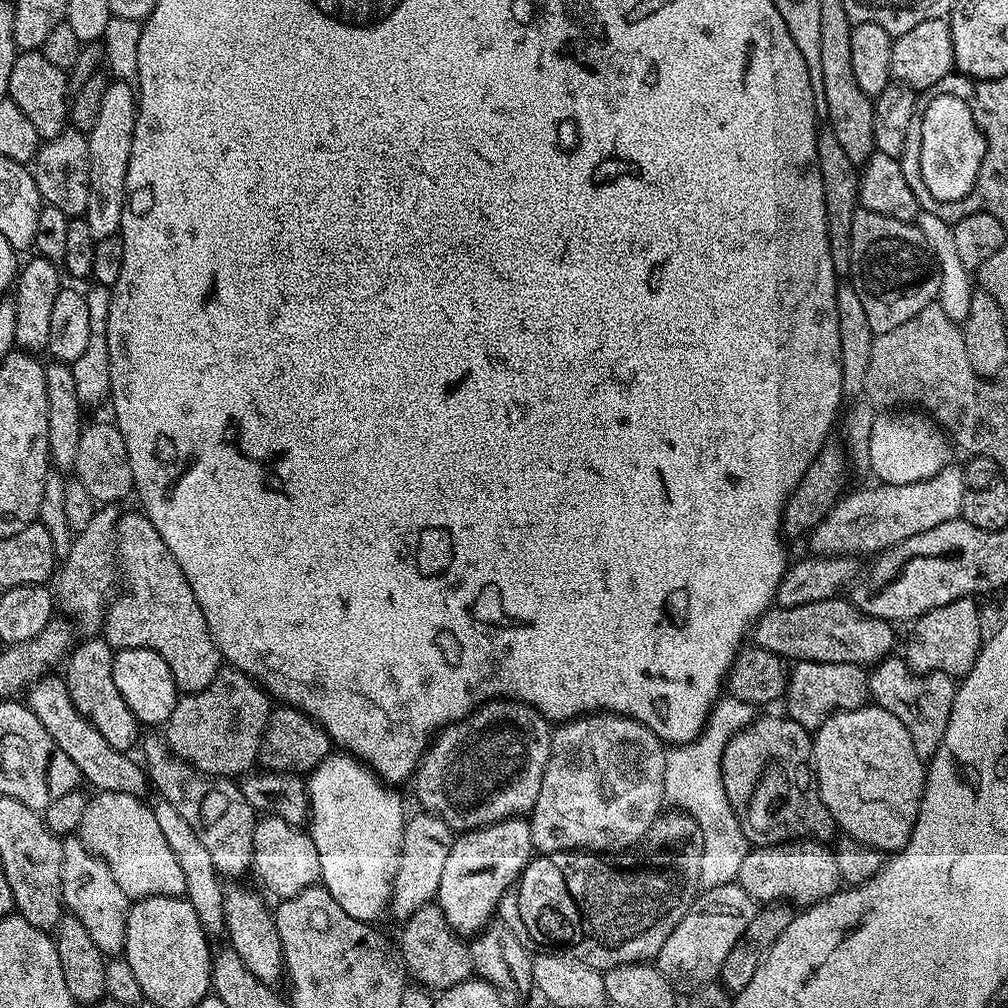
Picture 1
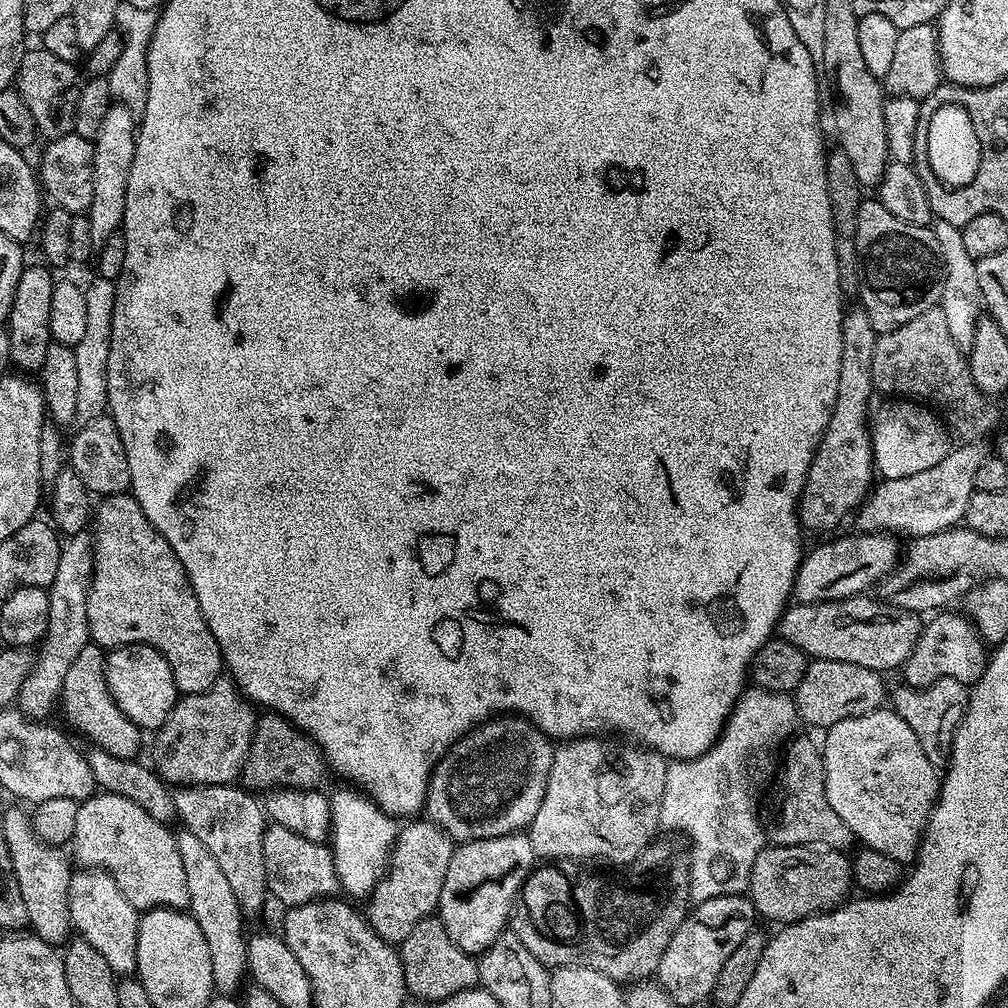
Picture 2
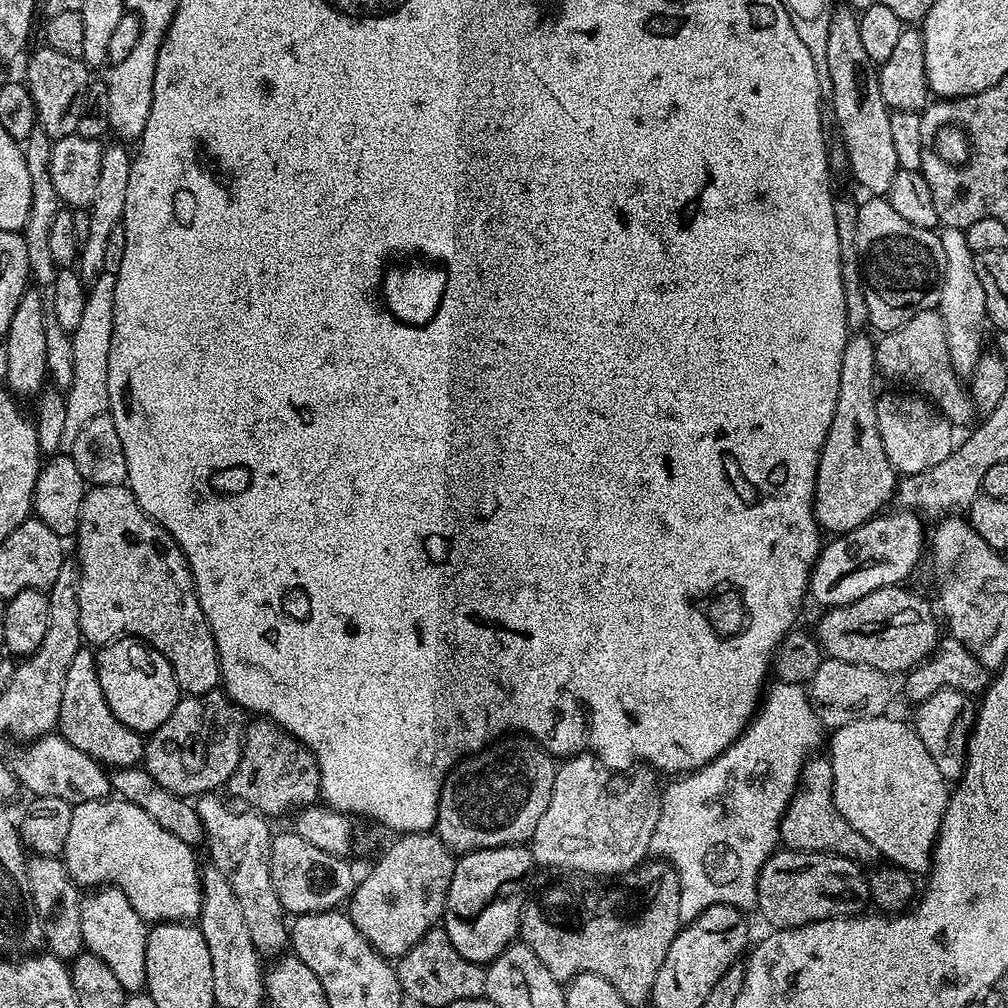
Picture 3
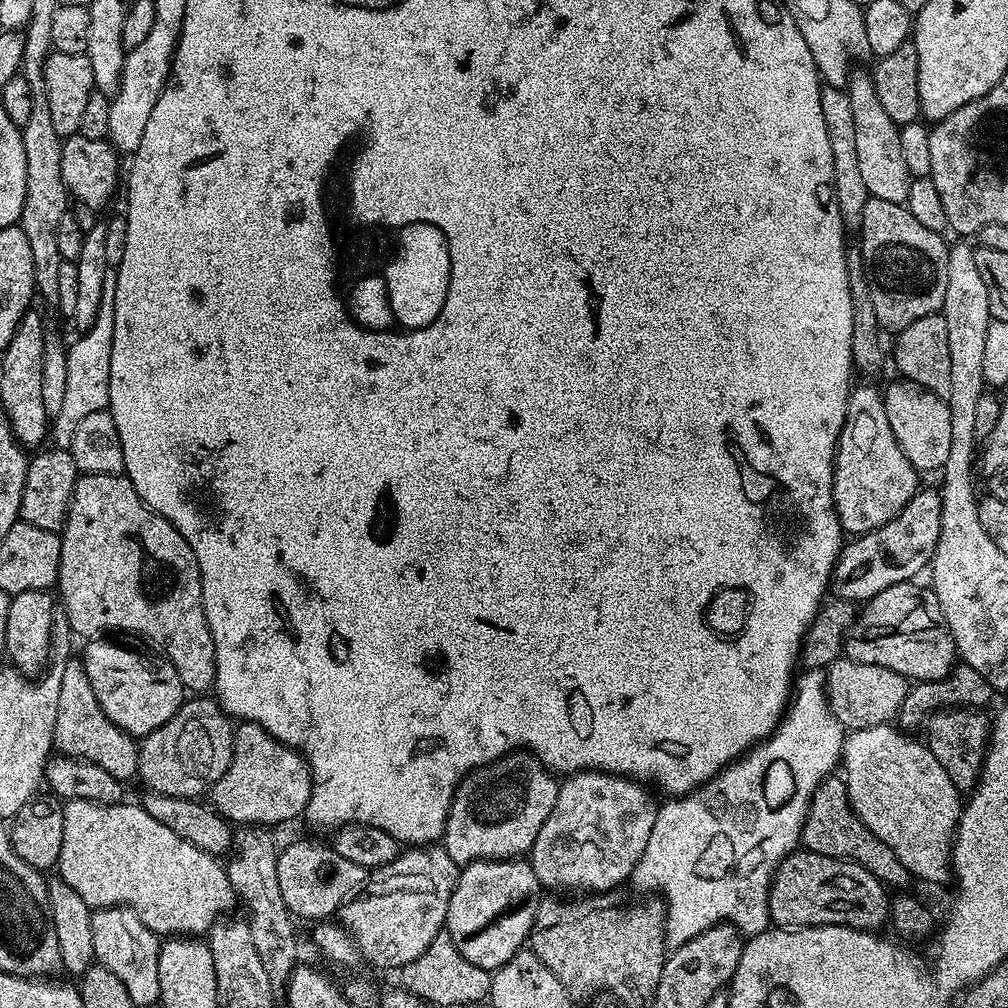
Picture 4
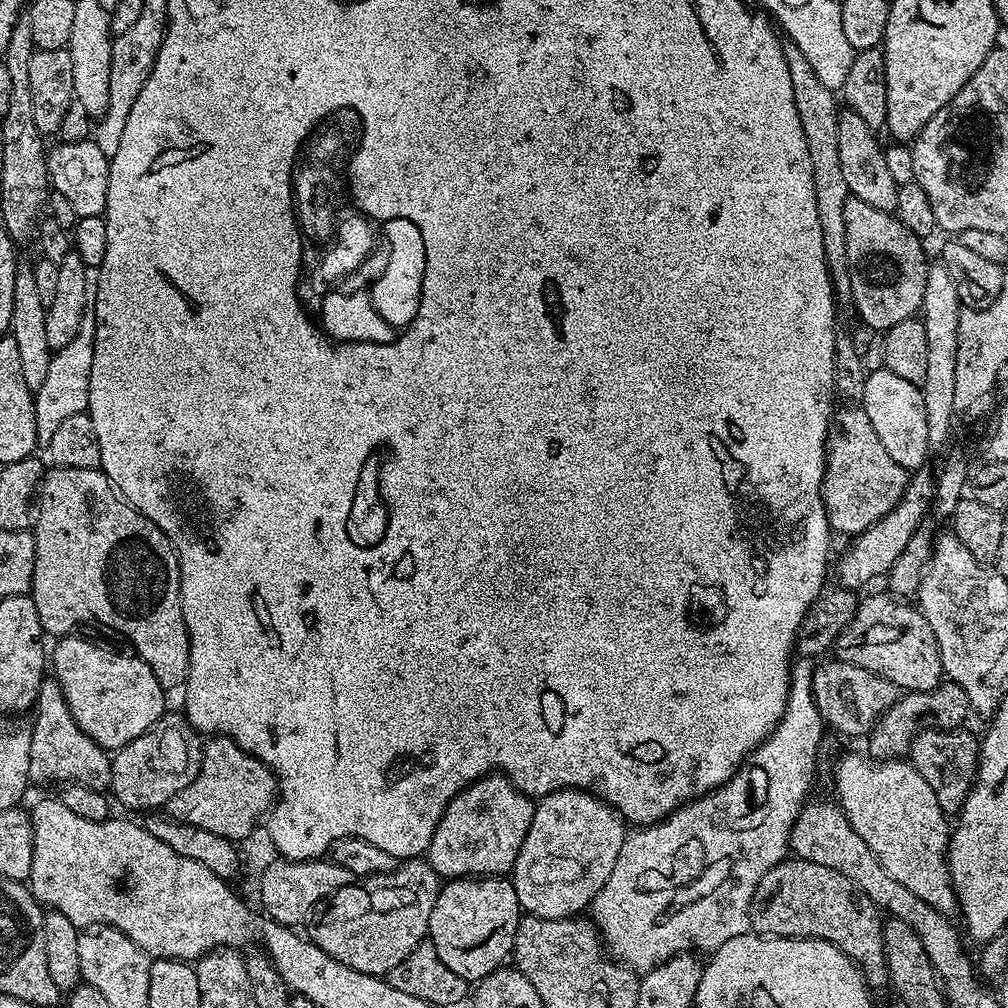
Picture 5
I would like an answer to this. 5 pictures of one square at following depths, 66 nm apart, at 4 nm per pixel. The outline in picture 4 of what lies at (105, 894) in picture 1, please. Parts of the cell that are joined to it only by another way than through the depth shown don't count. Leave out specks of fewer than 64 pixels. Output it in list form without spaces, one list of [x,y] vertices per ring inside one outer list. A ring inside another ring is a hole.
[[[121,906],[95,909],[92,912],[90,934],[94,940],[95,963],[110,970],[126,986],[126,991],[136,1006],[155,1005],[160,998],[158,954],[161,941],[157,933],[144,925],[134,909]]]

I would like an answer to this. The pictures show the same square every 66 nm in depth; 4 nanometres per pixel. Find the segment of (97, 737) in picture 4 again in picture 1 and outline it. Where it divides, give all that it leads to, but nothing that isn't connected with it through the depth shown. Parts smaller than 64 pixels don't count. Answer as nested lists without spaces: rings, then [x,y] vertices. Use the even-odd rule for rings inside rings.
[[[84,638],[72,648],[67,664],[66,679],[74,706],[78,706],[94,730],[98,730],[98,734],[102,734],[102,738],[106,738],[114,750],[131,753],[132,747],[141,743],[142,725],[130,706],[126,706],[122,694],[118,694],[118,685],[114,683],[114,650],[103,638]]]

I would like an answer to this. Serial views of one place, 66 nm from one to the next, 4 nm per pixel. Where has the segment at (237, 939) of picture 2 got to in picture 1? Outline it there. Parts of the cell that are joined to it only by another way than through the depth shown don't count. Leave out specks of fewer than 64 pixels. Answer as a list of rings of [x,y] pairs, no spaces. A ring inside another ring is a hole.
[[[163,798],[157,799],[157,803],[153,803],[152,813],[157,819],[158,826],[161,827],[162,834],[166,837],[166,842],[169,843],[170,850],[178,860],[182,874],[185,875],[187,888],[185,897],[197,911],[198,920],[202,922],[204,931],[212,936],[219,931],[221,933],[225,929],[225,887],[209,851],[199,841],[198,834],[191,829],[190,822],[186,821],[186,818],[182,817],[170,802],[166,802]]]

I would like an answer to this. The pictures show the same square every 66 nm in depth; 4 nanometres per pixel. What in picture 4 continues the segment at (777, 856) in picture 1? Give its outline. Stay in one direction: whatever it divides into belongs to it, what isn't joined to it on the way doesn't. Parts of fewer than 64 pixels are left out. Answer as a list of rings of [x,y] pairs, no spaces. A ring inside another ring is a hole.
[[[796,850],[776,868],[768,890],[768,914],[773,925],[784,930],[844,924],[862,932],[880,930],[890,920],[890,896],[870,870],[849,860],[835,860],[807,850]]]

